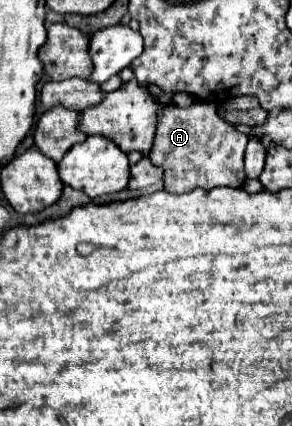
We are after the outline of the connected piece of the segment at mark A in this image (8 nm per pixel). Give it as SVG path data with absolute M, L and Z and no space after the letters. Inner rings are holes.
M197 99L189 107L161 105L157 115L155 141L149 159L165 171L165 191L187 193L193 189L215 189L215 187L241 187L245 181L243 151L247 135L237 127L225 123L217 115L217 107L211 101Z

